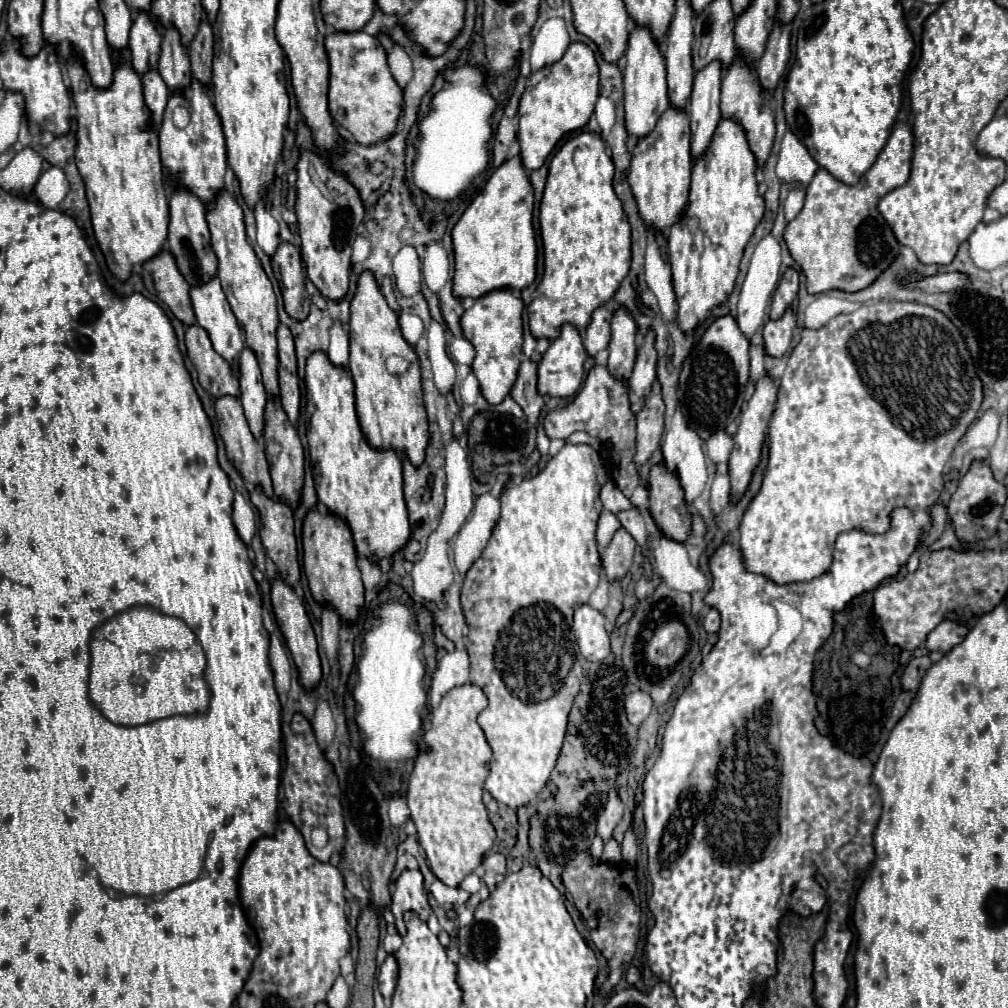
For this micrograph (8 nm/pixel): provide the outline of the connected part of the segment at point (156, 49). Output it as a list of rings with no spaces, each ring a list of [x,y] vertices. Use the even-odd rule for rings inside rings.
[[[136,14],[136,20],[130,30],[130,62],[136,74],[148,72],[148,68],[158,66],[160,58],[160,32],[150,20],[150,14]]]

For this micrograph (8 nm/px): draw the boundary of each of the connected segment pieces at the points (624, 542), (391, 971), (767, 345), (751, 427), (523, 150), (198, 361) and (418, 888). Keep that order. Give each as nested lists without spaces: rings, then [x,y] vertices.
[[[620,528],[614,534],[612,542],[606,546],[606,550],[602,552],[602,566],[608,582],[618,582],[626,576],[626,572],[632,566],[634,550],[636,550],[634,538],[624,528]]]
[[[388,954],[388,958],[384,960],[384,964],[378,972],[378,988],[386,1000],[394,994],[396,980],[398,980],[398,964],[396,964],[396,958],[392,954]]]
[[[788,310],[780,320],[770,320],[764,326],[764,350],[768,356],[782,358],[792,342],[792,332],[796,328],[796,316]]]
[[[764,376],[758,384],[756,384],[756,392],[754,396],[750,398],[748,402],[748,408],[744,408],[742,412],[742,422],[738,426],[738,432],[734,436],[734,450],[730,454],[730,460],[728,460],[728,474],[730,474],[730,492],[732,492],[732,502],[736,504],[744,492],[748,490],[748,484],[754,476],[754,470],[756,466],[760,464],[760,454],[762,454],[762,446],[764,446],[764,440],[766,440],[766,430],[768,430],[768,420],[774,412],[774,404],[776,404],[776,394],[778,394],[778,388],[774,384],[774,378],[770,376]]]
[[[572,42],[566,54],[552,66],[534,72],[520,98],[518,142],[524,168],[538,170],[556,144],[570,132],[588,124],[598,100],[598,64],[594,52],[584,42]]]
[[[198,324],[186,328],[186,348],[188,358],[198,372],[198,382],[212,400],[218,400],[222,396],[238,398],[238,378],[234,378],[230,364],[220,354],[216,354],[204,328],[200,328]]]
[[[406,870],[400,874],[400,878],[394,884],[394,894],[392,894],[392,904],[390,910],[396,918],[396,928],[404,936],[406,926],[404,926],[404,912],[412,910],[420,916],[420,920],[428,920],[430,916],[430,904],[424,894],[424,882],[422,874],[418,870]]]

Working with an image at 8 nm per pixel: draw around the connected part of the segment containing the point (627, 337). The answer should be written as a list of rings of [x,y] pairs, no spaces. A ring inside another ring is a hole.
[[[626,308],[614,312],[612,340],[608,346],[608,372],[620,382],[626,382],[636,362],[636,324]]]

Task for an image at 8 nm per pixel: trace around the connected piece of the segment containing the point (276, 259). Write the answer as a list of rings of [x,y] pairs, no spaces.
[[[282,242],[276,254],[272,256],[272,262],[280,266],[282,296],[288,316],[294,320],[304,320],[310,310],[310,298],[306,294],[306,286],[302,278],[300,252],[290,242]]]

